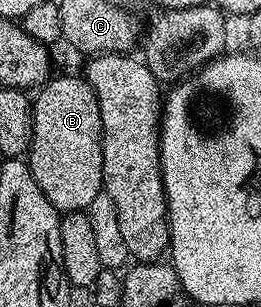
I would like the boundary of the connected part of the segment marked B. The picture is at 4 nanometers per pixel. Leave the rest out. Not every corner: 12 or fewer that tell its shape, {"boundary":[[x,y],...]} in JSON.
{"boundary":[[84,76],[33,102],[27,160],[57,212],[103,191],[103,119]]}

